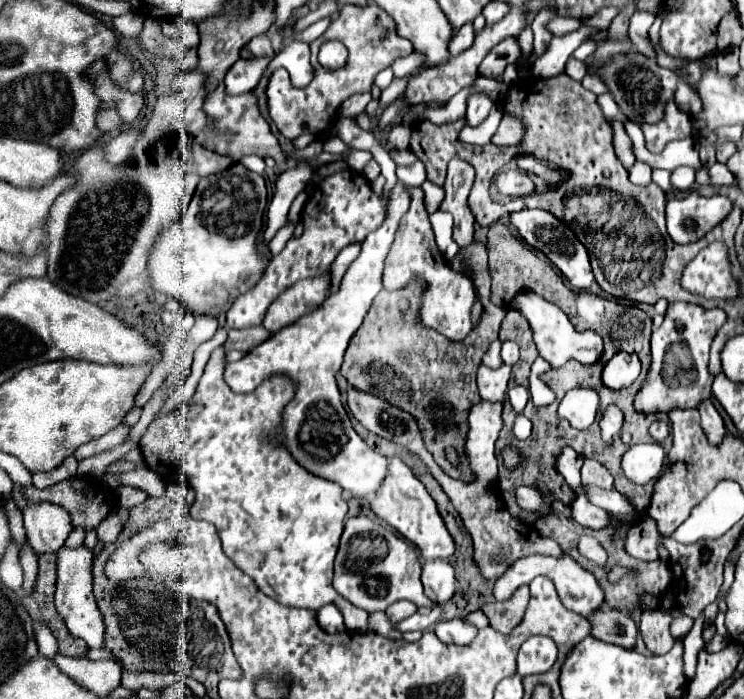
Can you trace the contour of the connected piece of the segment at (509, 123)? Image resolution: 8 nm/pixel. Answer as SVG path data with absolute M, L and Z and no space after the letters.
M503 114L503 120L501 120L501 124L499 124L499 130L495 132L495 136L493 136L493 144L495 146L501 146L501 144L519 144L519 140L525 136L525 126L517 120L517 118L513 118L511 114Z

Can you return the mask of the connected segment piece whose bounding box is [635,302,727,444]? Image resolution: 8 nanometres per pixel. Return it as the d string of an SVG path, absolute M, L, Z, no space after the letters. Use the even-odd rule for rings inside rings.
M685 302L669 304L661 328L655 330L651 336L653 362L643 388L635 396L635 408L641 412L669 412L669 408L677 408L677 406L681 408L699 406L701 426L705 428L709 442L719 444L721 436L725 436L725 424L709 398L713 376L709 376L707 372L707 362L709 362L711 342L717 330L725 322L727 322L727 314L721 308L705 310L701 306L685 304ZM675 344L681 344L681 346L675 346Z

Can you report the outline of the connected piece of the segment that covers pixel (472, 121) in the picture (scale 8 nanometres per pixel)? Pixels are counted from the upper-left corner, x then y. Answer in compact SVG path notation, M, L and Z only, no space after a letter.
M471 96L469 102L467 102L467 114L465 114L465 126L479 126L487 116L489 116L489 110L491 110L493 102L485 96Z

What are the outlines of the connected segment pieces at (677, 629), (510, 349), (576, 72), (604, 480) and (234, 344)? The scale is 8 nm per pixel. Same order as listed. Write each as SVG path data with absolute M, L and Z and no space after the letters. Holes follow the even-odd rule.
M672 609L670 614L673 617L671 633L674 637L686 636L692 629L694 620L688 616L682 615L676 609Z
M503 342L503 346L501 346L501 360L503 360L503 364L513 364L513 362L517 362L517 358L519 358L519 348L517 348L517 344L513 344L513 342Z
M571 58L571 60L567 62L567 66L565 66L565 74L571 76L573 80L581 82L583 76L585 76L585 64L579 62L579 60L573 60L573 58Z
M585 460L581 468L581 480L583 484L597 484L603 488L613 487L613 478L609 470L597 460Z
M257 326L257 328L245 328L245 330L229 330L229 337L223 348L226 351L233 350L233 348L239 348L240 351L249 352L259 344L263 344L266 340L269 340L273 334L269 330L265 330L263 326ZM233 336L241 336L238 341L233 340Z

